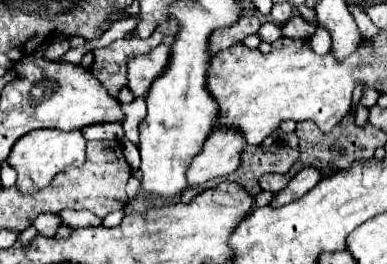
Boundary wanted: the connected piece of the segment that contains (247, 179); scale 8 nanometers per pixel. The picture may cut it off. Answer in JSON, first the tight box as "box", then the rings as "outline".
{"box":[225,141,299,195],"outline":[[[275,141],[269,147],[265,147],[265,145],[245,147],[245,155],[241,155],[241,167],[225,179],[233,181],[233,183],[241,185],[245,191],[257,195],[259,193],[257,179],[263,173],[287,173],[289,167],[297,159],[299,159],[299,151],[291,149],[283,141]]]}

